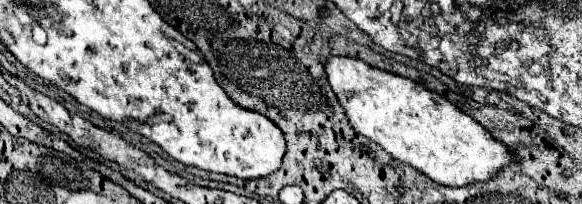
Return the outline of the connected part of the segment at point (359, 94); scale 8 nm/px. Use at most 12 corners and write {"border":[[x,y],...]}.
{"border":[[350,56],[324,72],[358,134],[438,184],[516,160],[422,84]]}

